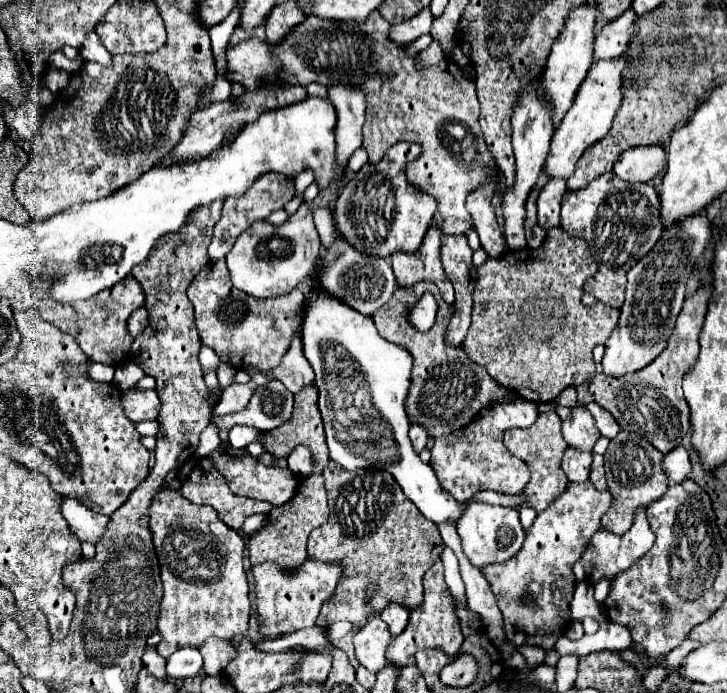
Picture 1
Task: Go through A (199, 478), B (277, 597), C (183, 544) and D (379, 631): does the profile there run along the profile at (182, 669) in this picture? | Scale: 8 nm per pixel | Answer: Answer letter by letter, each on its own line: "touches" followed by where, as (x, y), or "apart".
A: apart
B: apart
C: touches (181, 647)
D: apart

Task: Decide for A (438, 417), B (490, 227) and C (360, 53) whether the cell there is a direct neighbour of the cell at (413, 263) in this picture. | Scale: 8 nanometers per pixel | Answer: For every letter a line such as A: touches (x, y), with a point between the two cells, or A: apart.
A: touches (434, 284)
B: apart
C: touches (438, 227)

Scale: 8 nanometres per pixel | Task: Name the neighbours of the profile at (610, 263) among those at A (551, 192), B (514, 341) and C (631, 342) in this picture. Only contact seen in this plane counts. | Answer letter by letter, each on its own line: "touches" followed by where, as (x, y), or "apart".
A: touches (560, 207)
B: touches (589, 251)
C: touches (635, 263)

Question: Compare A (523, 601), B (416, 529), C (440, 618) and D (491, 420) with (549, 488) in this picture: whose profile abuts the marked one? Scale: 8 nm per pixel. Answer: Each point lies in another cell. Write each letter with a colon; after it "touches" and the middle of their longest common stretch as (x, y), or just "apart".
A: touches (554, 499)
B: apart
C: apart
D: touches (516, 455)

